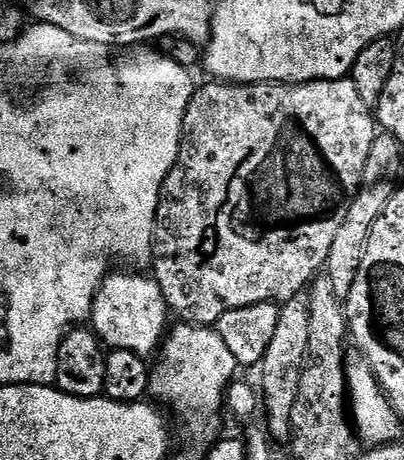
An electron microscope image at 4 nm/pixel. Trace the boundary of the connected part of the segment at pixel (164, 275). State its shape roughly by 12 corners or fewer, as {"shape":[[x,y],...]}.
{"shape":[[352,78],[208,82],[161,184],[178,321],[302,295],[379,125]]}

